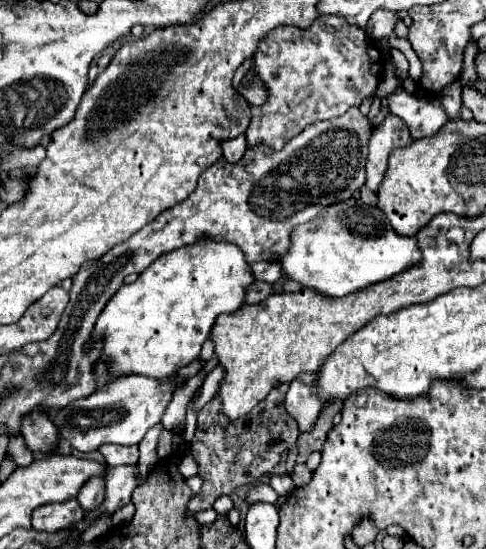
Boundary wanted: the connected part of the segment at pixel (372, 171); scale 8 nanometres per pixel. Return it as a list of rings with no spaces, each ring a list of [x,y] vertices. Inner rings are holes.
[[[389,115],[381,125],[375,127],[371,139],[369,139],[369,157],[367,157],[367,181],[365,185],[371,191],[377,191],[383,173],[387,171],[387,157],[391,151],[405,147],[411,141],[407,125],[395,117]]]

